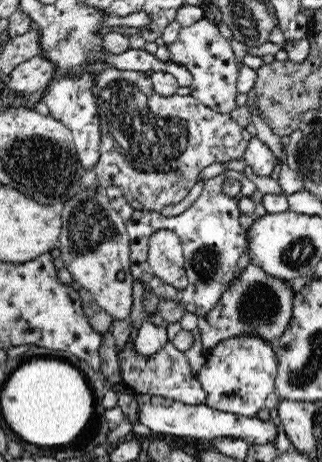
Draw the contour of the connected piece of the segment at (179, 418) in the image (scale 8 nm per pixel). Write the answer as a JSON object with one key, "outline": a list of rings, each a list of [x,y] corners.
{"outline":[[[137,394],[138,420],[147,426],[152,434],[175,434],[176,436],[189,436],[195,439],[204,439],[206,442],[220,436],[236,437],[249,444],[266,444],[274,442],[278,432],[278,421],[275,417],[267,421],[240,416],[236,413],[227,413],[210,408],[208,405],[185,405],[181,402],[151,394]]]}

